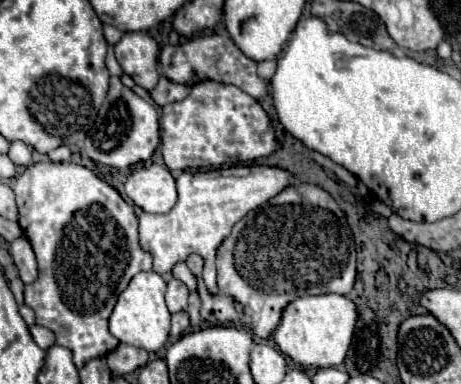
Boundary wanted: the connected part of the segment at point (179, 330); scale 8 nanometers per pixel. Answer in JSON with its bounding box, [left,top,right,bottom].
[171,312,191,340]

